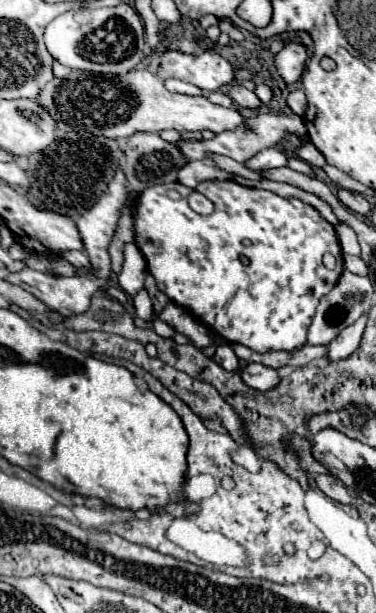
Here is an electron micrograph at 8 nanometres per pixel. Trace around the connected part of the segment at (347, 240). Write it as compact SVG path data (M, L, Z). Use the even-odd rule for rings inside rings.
M338 224L336 226L336 234L342 246L344 254L352 254L352 256L360 256L360 246L358 246L358 238L354 234L352 228L346 228L346 224Z

